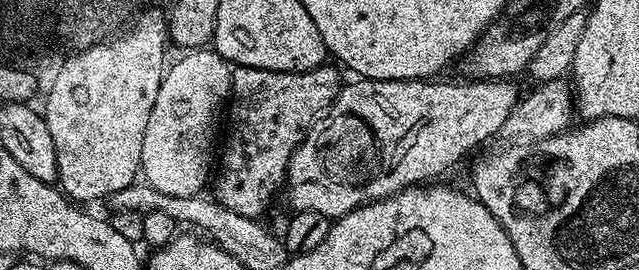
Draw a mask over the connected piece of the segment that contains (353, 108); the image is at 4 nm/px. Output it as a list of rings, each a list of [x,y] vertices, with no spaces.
[[[358,78],[353,81],[355,84],[347,83],[339,91],[333,104],[326,109],[324,115],[315,120],[301,144],[294,149],[294,154],[290,159],[290,167],[287,169],[287,179],[284,184],[284,196],[290,199],[291,209],[294,212],[304,210],[316,210],[316,214],[324,214],[331,218],[337,218],[348,214],[352,210],[361,208],[363,204],[370,204],[373,200],[382,200],[385,196],[395,196],[397,192],[402,192],[406,188],[413,188],[421,182],[430,182],[441,172],[446,172],[457,160],[462,160],[477,144],[482,144],[485,140],[490,140],[495,135],[501,133],[504,122],[508,122],[508,116],[512,114],[520,99],[520,91],[509,79],[500,80],[479,80],[471,79],[470,84],[434,84],[433,79],[429,80],[368,80]]]

